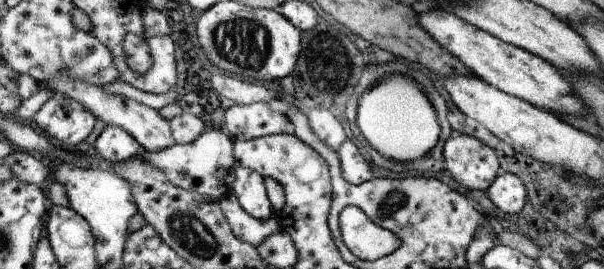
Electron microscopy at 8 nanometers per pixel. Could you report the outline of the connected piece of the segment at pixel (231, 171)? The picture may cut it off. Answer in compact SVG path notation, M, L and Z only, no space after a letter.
M209 129L194 143L174 143L161 151L145 151L141 148L133 158L156 163L156 168L166 178L172 179L174 186L211 199L221 200L230 195L237 179L238 160L234 156L234 142L217 129Z

